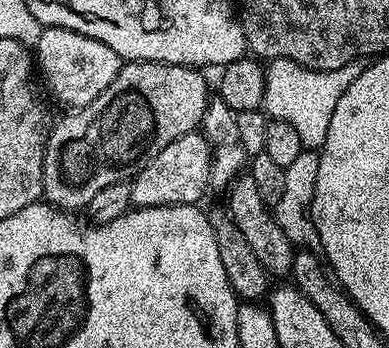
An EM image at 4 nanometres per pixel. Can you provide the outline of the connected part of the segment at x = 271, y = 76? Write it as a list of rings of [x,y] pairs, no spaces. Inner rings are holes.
[[[271,59],[264,67],[265,83],[261,106],[270,119],[288,121],[288,125],[296,129],[303,148],[320,149],[328,137],[328,125],[332,121],[336,101],[340,101],[344,89],[348,89],[348,85],[356,81],[362,69],[363,64],[358,61],[344,65],[340,69],[313,71],[296,61]]]

